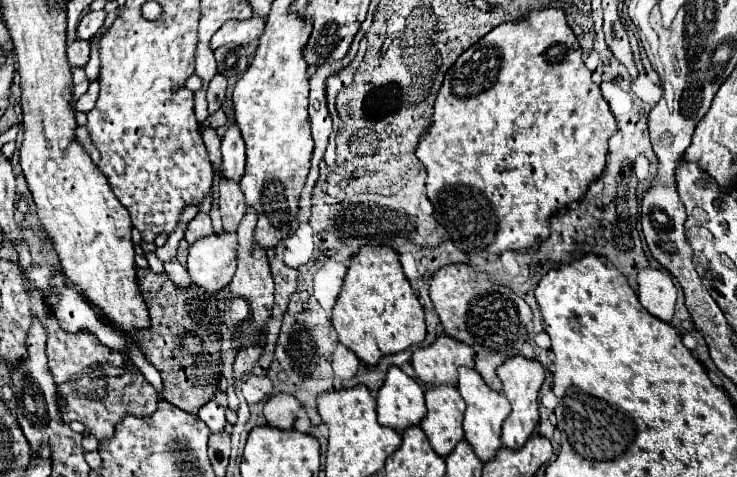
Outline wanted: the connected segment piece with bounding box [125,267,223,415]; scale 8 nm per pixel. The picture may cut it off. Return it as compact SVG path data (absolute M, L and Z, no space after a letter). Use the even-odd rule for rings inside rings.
M137 267L137 285L143 301L147 303L151 325L147 331L129 331L129 339L141 349L149 363L153 363L163 377L161 399L173 403L181 411L197 415L197 411L213 399L219 385L221 363L221 323L215 293L205 293L201 287L189 289L177 287L165 273L153 273L151 269ZM181 333L191 333L201 339L201 351L191 353L181 345Z

